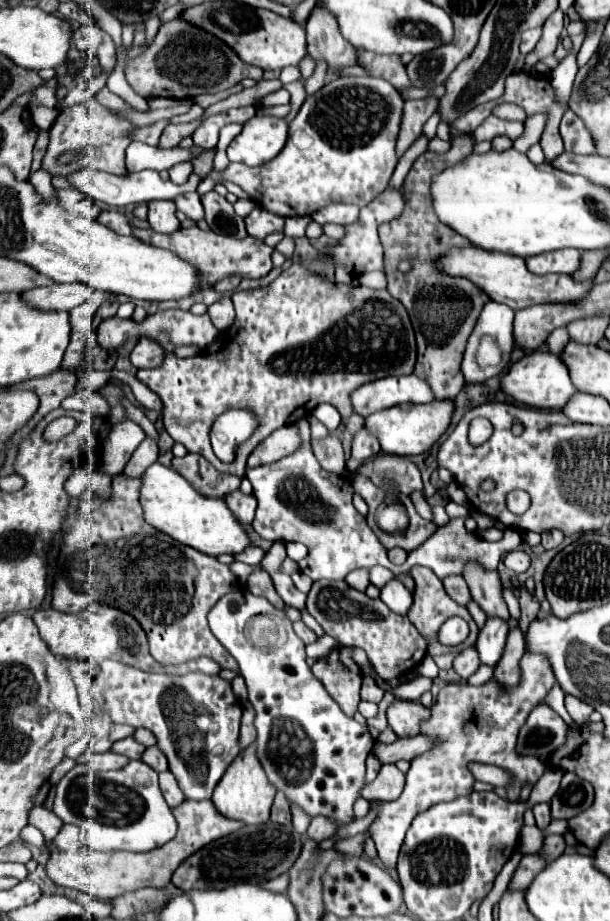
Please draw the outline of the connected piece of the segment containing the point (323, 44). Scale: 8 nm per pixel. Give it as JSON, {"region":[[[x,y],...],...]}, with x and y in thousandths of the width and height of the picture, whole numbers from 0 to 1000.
{"region":[[[516,8],[500,31],[503,31],[503,55],[513,64],[536,66],[536,73],[549,79],[556,79],[562,73],[589,71],[585,68],[589,55],[562,40],[556,40],[549,18],[543,14],[533,14],[530,10],[523,12],[523,8]]]}

